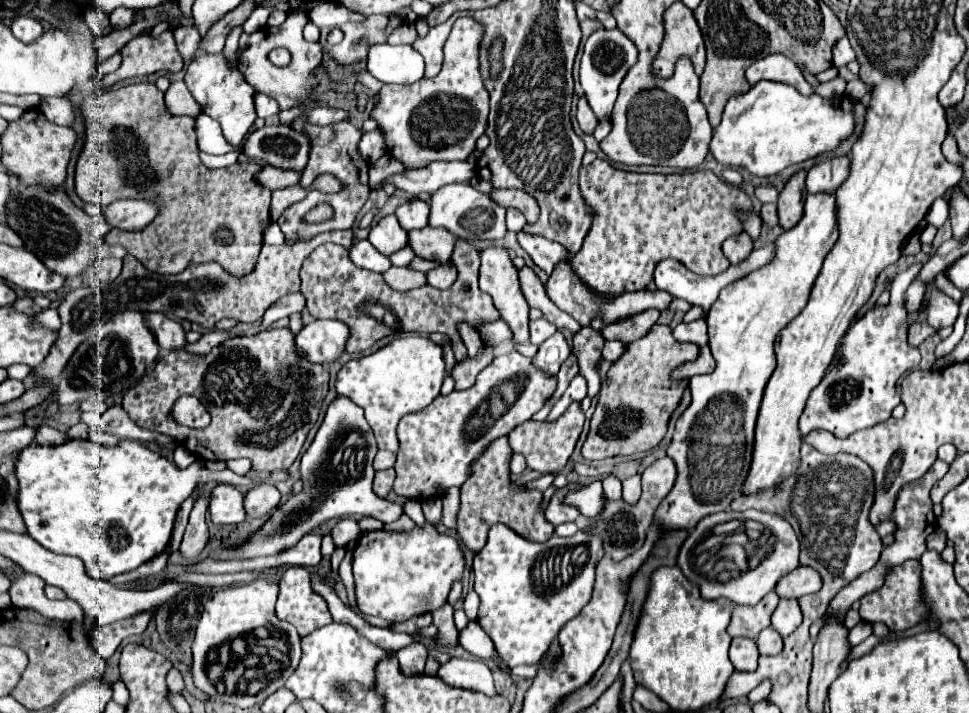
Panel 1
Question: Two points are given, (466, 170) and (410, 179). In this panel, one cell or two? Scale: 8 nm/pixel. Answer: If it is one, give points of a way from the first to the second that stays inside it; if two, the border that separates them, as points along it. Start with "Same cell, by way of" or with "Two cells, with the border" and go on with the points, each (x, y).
Same cell, by way of (417, 186)

